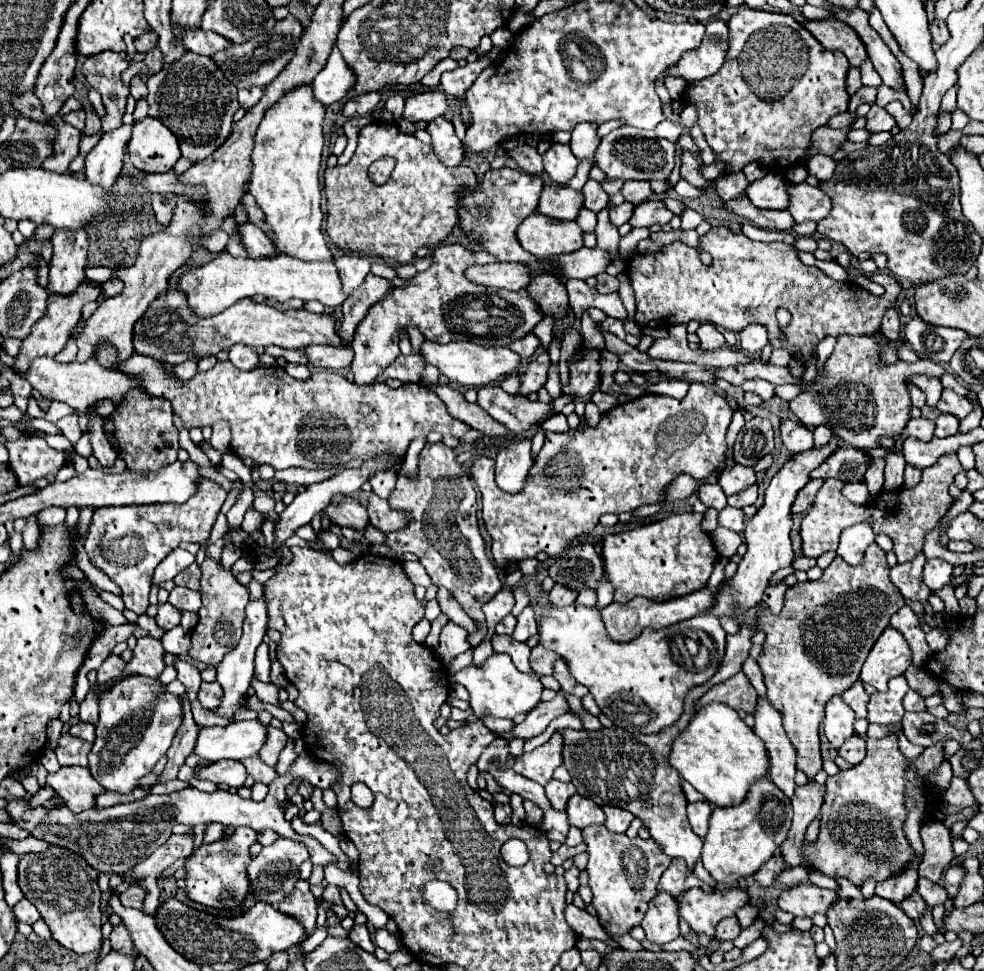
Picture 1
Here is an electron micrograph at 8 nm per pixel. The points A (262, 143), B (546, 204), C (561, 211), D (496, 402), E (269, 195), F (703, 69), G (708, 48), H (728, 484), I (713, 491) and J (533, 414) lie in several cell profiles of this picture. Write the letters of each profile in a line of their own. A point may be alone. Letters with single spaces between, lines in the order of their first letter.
A E
B C
D J
F G
H
I

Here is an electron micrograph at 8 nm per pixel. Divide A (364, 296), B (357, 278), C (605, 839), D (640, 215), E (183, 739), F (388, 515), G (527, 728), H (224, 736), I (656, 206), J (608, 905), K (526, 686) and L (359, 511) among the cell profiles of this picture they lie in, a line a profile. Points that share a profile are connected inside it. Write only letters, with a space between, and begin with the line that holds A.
A
B
C J
D I
E
F
G
H
K
L

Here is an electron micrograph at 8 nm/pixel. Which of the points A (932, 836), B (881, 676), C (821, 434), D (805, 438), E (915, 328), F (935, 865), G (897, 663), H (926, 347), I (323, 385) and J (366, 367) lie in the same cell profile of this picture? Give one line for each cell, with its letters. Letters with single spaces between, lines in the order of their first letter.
A F
B G
C
D
E H
I
J

